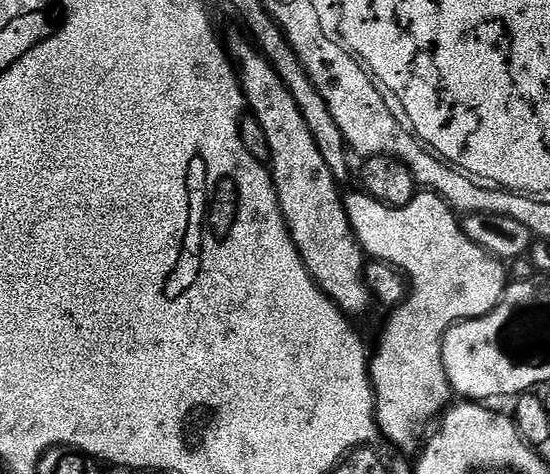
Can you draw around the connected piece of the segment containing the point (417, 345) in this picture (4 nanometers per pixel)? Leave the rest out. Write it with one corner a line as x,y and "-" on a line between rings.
364,191
353,193
350,197
348,194
344,202
347,219
357,236
357,244
372,260
386,261
401,270
409,283
409,296
398,309
388,314
389,322
381,333
377,354
374,352
369,362
369,380
373,383
373,392
377,399
377,427
380,436
386,437
395,448
413,455
418,452
430,426
451,405
449,380
443,367
445,332
459,321
487,315
501,304
506,296
507,269
498,258
492,257
490,253
483,251
483,247
467,239
453,206
432,191
418,192
411,199
411,203
398,209
376,201

